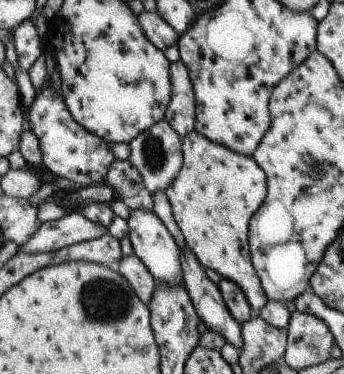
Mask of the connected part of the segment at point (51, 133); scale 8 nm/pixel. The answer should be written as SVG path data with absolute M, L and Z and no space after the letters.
M46 83L36 91L28 107L30 131L36 136L43 168L53 176L71 179L78 187L101 183L111 162L115 161L107 142L80 127L66 109L62 94Z

